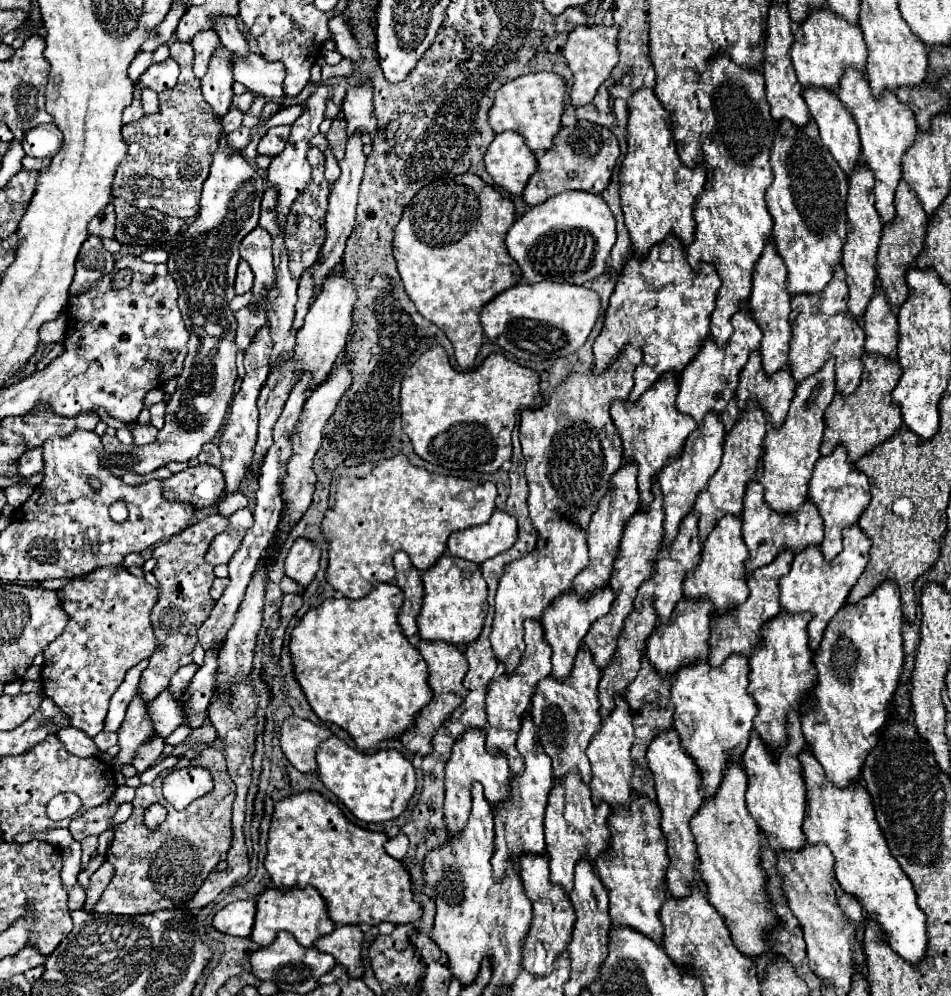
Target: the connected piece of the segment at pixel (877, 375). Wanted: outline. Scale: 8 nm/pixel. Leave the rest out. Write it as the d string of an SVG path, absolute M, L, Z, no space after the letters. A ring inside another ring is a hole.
M864 352L862 362L864 362L864 372L860 386L850 396L836 392L830 406L824 412L826 428L820 446L822 456L828 456L836 446L844 446L848 450L850 462L856 462L870 448L894 436L894 432L902 426L900 408L892 400L892 390L896 388L898 378L902 376L898 360L884 360L884 356Z

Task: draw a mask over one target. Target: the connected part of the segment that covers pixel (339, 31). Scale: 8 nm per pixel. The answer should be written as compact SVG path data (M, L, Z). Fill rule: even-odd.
M336 14L328 20L328 28L332 34L332 40L336 42L336 50L342 52L342 56L358 62L360 60L360 48L356 40L350 34L350 28L346 28L346 18L342 14Z

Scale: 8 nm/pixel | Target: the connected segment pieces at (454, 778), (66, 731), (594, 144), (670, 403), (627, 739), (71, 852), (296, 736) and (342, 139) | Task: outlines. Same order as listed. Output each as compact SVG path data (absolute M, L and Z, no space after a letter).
M466 728L464 734L458 736L458 740L452 746L450 752L450 760L446 762L446 776L444 776L444 790L446 790L446 798L444 798L444 818L448 824L448 832L456 834L458 830L462 830L464 822L468 822L468 814L470 814L470 804L472 804L472 796L470 796L470 788L472 782L478 780L484 786L486 792L486 800L496 806L498 802L506 800L510 794L510 766L506 756L500 754L492 754L486 750L486 732L482 728Z
M64 726L56 732L58 740L64 744L64 748L74 754L74 756L82 756L82 758L88 758L88 756L96 756L98 748L94 744L92 738L88 738L84 732L72 728L72 726Z
M578 120L576 126L562 128L554 136L552 148L538 156L538 170L536 174L530 176L522 192L522 198L528 206L538 206L564 190L584 190L600 194L610 182L618 156L620 156L618 140L612 132L608 132L608 128L592 124L588 120Z
M672 372L662 374L654 386L650 386L636 402L630 400L612 400L612 420L620 430L624 444L624 460L634 460L638 464L638 490L640 490L640 506L648 506L652 502L652 476L656 476L668 458L678 456L690 432L698 428L692 416L684 416L674 400L678 394L678 382Z
M616 696L616 708L602 718L602 726L596 732L596 736L592 736L586 754L590 758L592 764L592 782L590 782L590 790L592 790L592 802L600 804L600 802L608 802L610 806L628 806L630 804L630 794L632 794L632 758L630 758L630 746L634 740L634 730L632 730L632 716L630 716L630 706L626 702L624 696Z
M73 841L67 848L62 850L61 878L67 891L70 891L77 882L80 872L82 847L78 841Z
M290 716L280 726L280 748L296 770L316 772L316 748L330 736L332 732L326 726Z
M334 118L332 124L330 124L330 130L326 134L332 150L334 150L334 156L336 160L342 160L344 158L344 148L346 148L346 128L344 128L344 120L340 118Z

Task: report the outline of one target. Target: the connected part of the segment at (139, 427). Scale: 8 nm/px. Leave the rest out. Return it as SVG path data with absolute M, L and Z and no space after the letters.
M132 422L130 424L130 434L134 438L134 444L144 446L144 444L152 444L152 440L156 440L158 430L152 424L140 424L140 422Z

